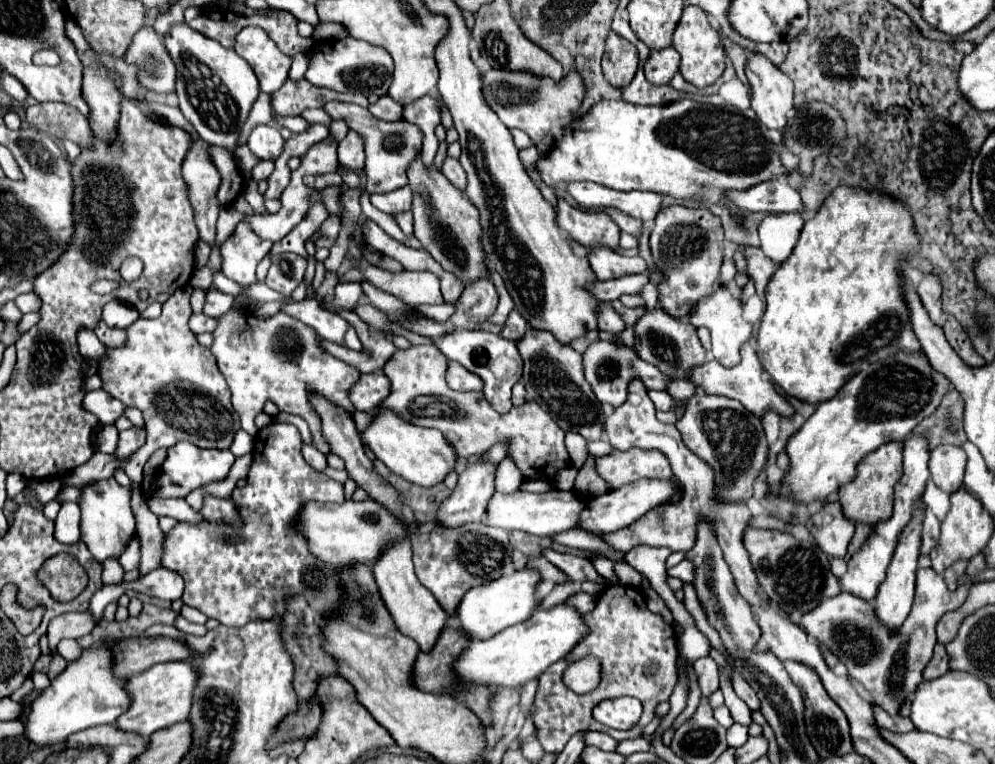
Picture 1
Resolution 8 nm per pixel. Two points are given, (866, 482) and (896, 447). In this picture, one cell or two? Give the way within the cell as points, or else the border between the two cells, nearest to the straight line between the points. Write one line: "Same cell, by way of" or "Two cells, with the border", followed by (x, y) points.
Same cell, by way of (866, 473), (885, 467)

